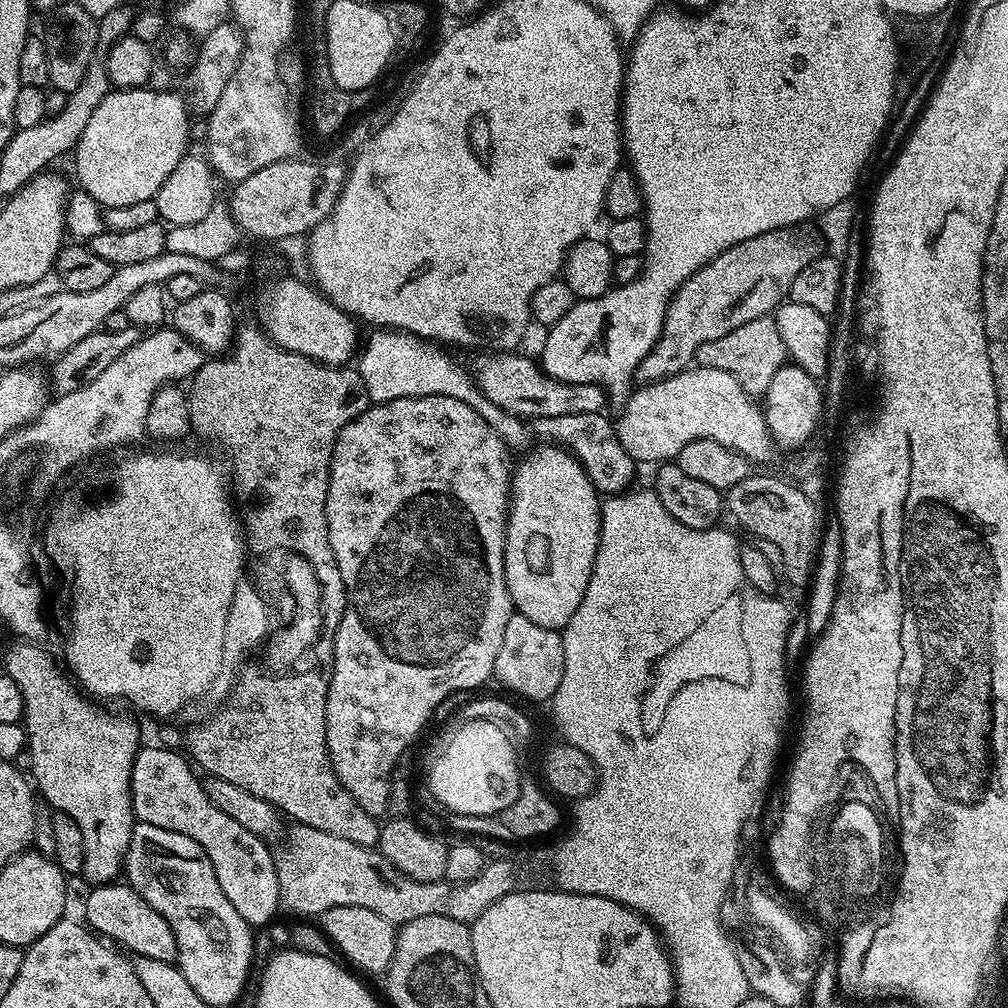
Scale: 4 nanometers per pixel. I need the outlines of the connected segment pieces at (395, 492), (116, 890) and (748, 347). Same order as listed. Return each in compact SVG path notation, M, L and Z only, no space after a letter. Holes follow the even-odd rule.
M419 396L398 398L389 404L372 404L358 418L351 420L338 434L332 447L330 474L326 490L326 530L330 538L330 550L334 550L334 562L342 570L342 582L348 591L348 605L342 614L342 622L332 641L332 676L327 677L326 694L326 746L334 774L350 790L354 802L366 810L366 814L383 817L388 810L392 777L397 771L400 755L420 736L428 724L432 711L451 692L463 688L476 688L495 673L498 649L506 631L506 622L514 614L512 599L506 586L504 573L504 539L508 525L508 506L512 490L513 461L508 461L510 449L504 440L478 414L470 410L466 402L445 396Z
M127 882L97 884L84 900L84 916L87 927L97 936L119 946L133 957L156 958L158 962L173 963L176 958L176 939L170 922L143 900ZM113 940L113 941L112 941ZM121 944L121 945L120 945Z
M767 315L738 326L738 330L730 330L730 334L722 334L722 338L714 338L714 342L702 342L694 360L702 368L726 370L726 374L735 378L748 396L760 398L766 386L770 386L770 378L774 378L774 374L778 374L778 370L788 360L788 351L786 346L782 346L775 319Z

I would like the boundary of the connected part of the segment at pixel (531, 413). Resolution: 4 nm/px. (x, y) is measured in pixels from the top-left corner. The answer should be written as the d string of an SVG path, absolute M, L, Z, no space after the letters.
M519 351L489 352L477 355L477 360L470 367L470 375L477 386L494 402L510 414L521 418L549 416L557 418L566 414L594 414L604 412L605 389L599 384L571 384L547 376L535 359L519 356Z

